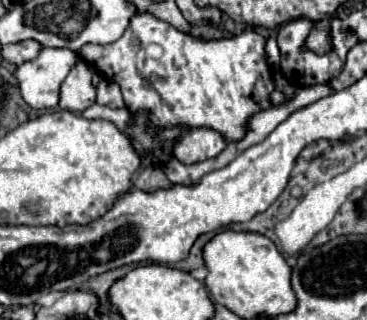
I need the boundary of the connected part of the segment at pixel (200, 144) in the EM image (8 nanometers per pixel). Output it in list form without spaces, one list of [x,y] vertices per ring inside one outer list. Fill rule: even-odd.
[[[190,128],[174,148],[174,156],[184,164],[202,162],[218,156],[226,148],[226,140],[212,128]]]

